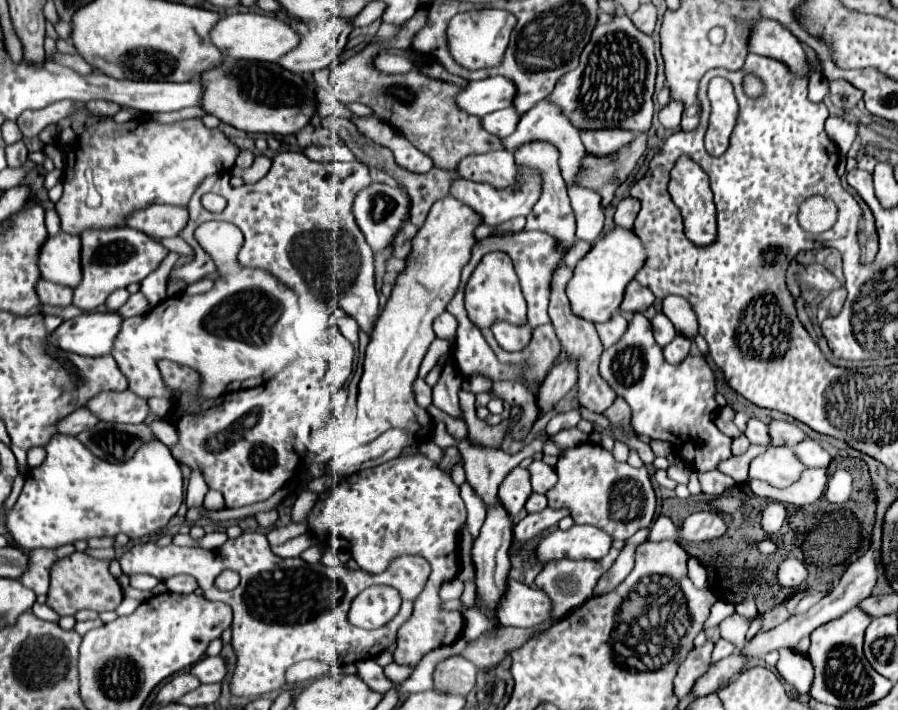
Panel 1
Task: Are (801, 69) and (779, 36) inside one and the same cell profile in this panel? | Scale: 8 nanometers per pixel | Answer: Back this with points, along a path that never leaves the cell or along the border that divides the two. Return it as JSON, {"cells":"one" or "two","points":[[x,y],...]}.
{"cells":"one","points":[[787,52]]}

